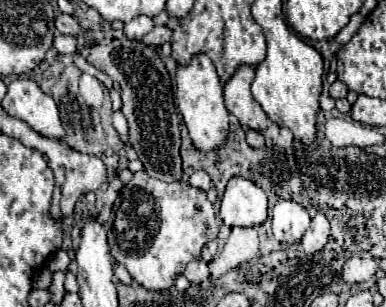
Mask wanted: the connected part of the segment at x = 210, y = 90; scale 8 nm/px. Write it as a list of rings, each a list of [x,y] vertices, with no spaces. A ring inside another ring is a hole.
[[[196,55],[190,65],[178,67],[175,75],[176,85],[178,85],[178,109],[182,113],[184,125],[188,127],[190,139],[200,151],[216,151],[220,145],[224,145],[230,129],[228,129],[228,109],[224,105],[224,95],[222,95],[222,85],[216,75],[216,69],[208,55]]]

